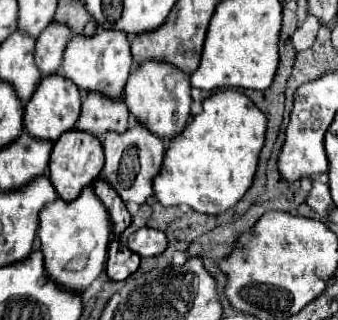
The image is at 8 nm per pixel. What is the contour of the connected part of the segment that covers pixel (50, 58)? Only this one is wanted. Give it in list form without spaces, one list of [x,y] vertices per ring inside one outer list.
[[[55,20],[41,32],[41,36],[37,38],[35,60],[37,60],[37,68],[41,70],[43,76],[59,72],[61,60],[63,60],[63,50],[69,40],[71,40],[69,28]]]

